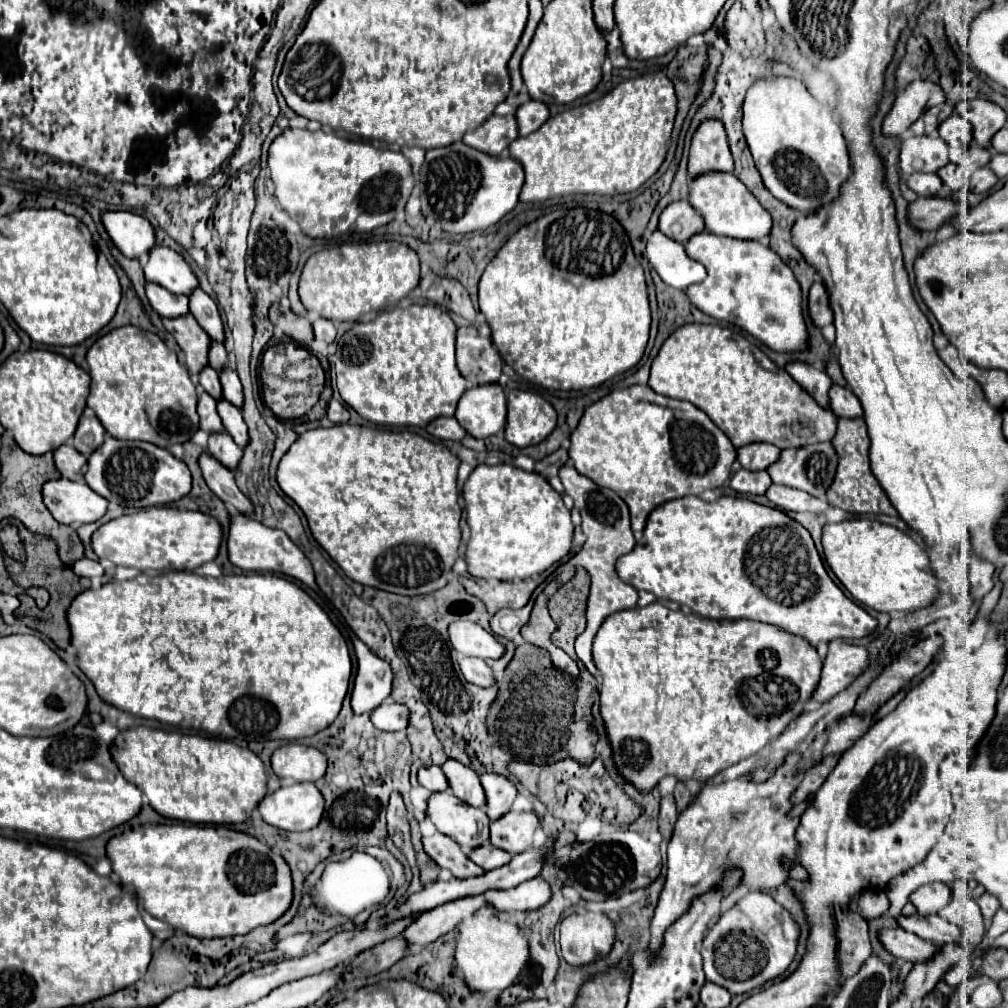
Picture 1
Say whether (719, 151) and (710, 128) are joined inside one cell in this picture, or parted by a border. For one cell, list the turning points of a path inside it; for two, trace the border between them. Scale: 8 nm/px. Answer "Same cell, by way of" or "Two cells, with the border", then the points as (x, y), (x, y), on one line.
Same cell, by way of (722, 137)

